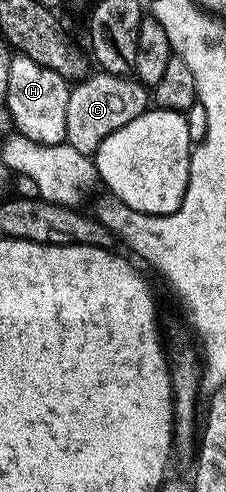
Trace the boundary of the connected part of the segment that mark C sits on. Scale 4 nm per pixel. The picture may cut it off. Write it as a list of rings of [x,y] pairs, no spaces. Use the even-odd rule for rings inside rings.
[[[103,71],[93,72],[82,81],[75,82],[70,88],[70,103],[66,103],[66,143],[74,147],[74,151],[82,151],[89,155],[95,155],[99,144],[108,135],[111,135],[120,127],[125,127],[132,119],[136,119],[150,108],[150,89],[135,76],[119,77]]]

